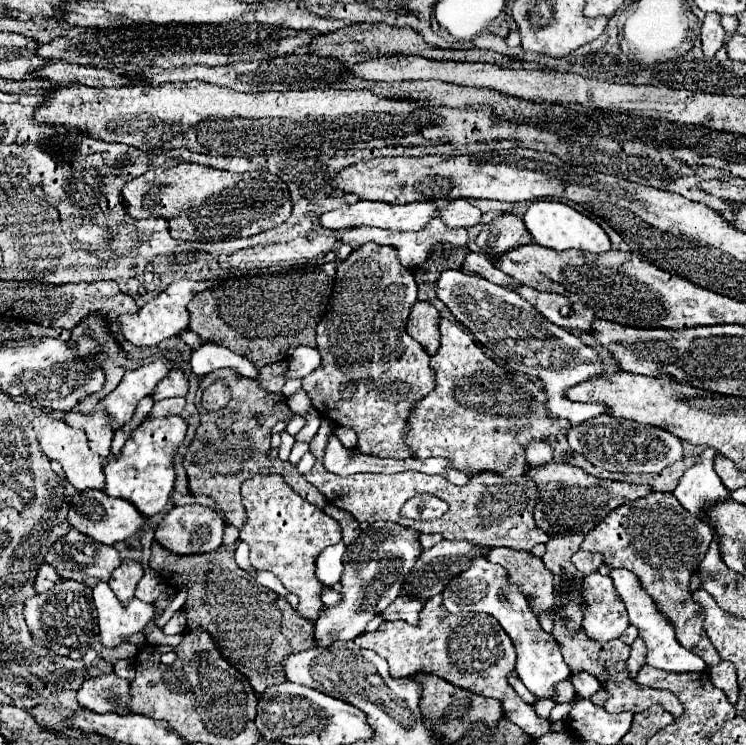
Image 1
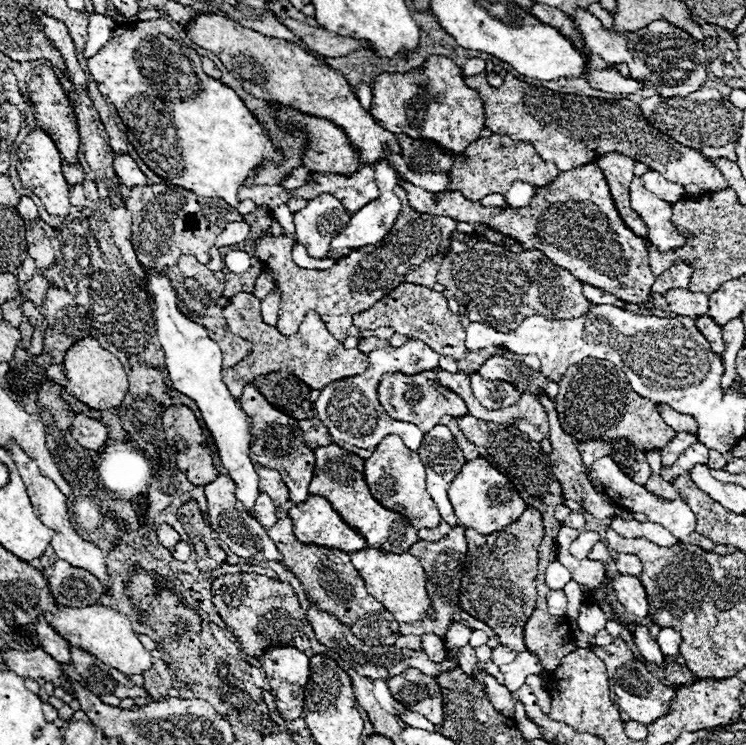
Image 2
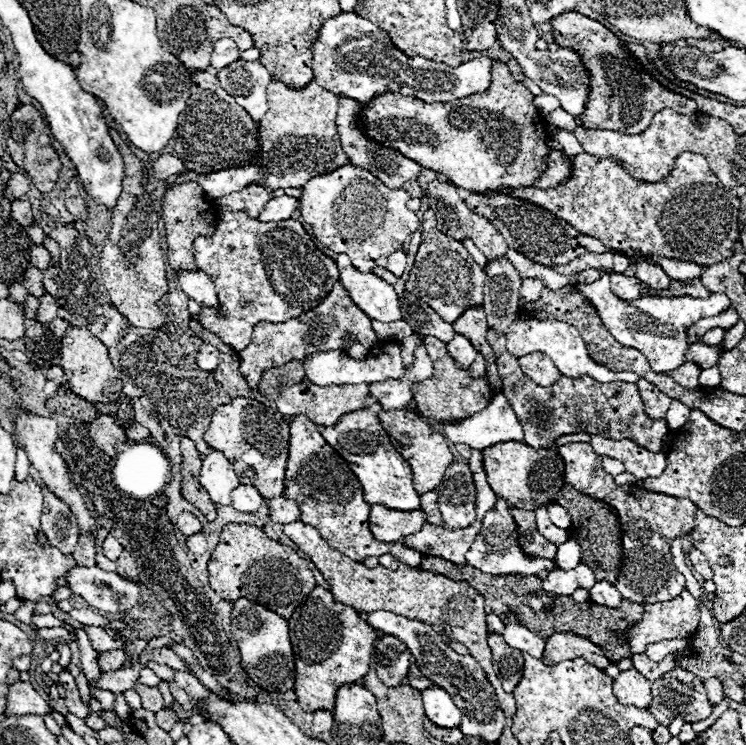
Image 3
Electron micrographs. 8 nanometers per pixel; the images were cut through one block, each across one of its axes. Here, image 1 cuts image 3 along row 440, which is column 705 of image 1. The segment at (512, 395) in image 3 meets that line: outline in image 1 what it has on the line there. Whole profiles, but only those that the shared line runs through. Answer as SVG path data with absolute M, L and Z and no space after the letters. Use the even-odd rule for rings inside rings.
M650 492L634 500L634 504L624 504L616 508L616 512L610 512L610 516L584 538L580 548L604 554L604 564L612 570L626 568L634 572L642 588L656 602L656 608L672 622L678 642L712 666L720 662L720 656L702 632L702 612L698 612L698 604L694 604L688 590L690 576L704 560L712 538L712 528L686 512L672 494Z

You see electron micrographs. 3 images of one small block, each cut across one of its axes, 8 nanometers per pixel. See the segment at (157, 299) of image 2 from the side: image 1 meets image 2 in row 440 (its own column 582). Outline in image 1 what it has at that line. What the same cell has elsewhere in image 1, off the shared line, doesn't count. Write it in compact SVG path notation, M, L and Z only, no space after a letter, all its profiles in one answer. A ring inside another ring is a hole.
M536 200L536 202L532 202L522 220L524 220L526 230L532 236L532 242L536 242L540 246L546 246L546 248L552 248L552 250L576 248L576 250L594 252L594 254L602 254L602 252L610 250L610 240L608 240L606 232L600 228L600 224L596 224L588 216L576 212L574 208L570 208L568 204L562 204L558 200Z

